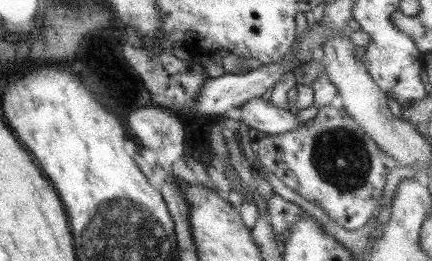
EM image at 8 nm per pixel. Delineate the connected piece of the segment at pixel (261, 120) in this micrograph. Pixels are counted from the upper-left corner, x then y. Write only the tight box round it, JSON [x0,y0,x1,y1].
[239,96,302,136]

